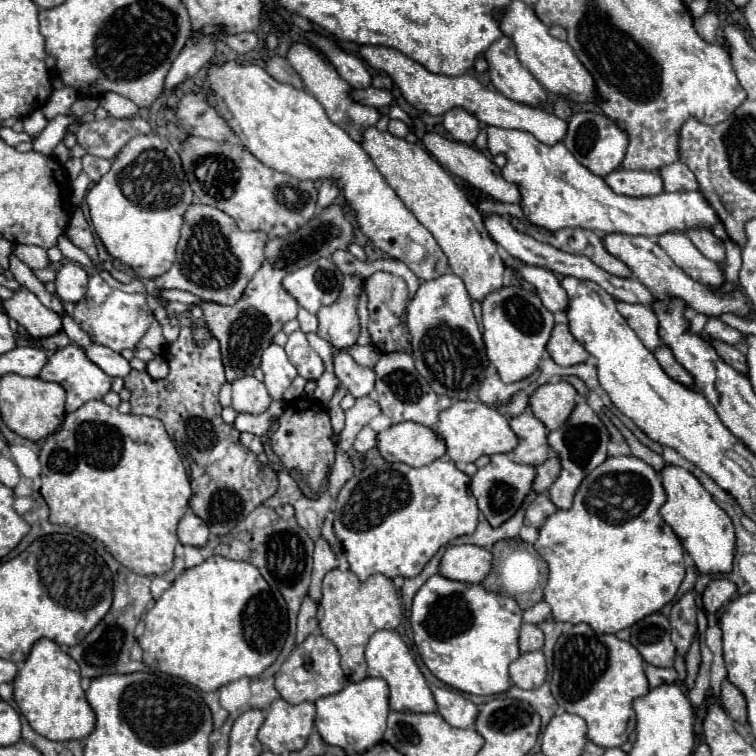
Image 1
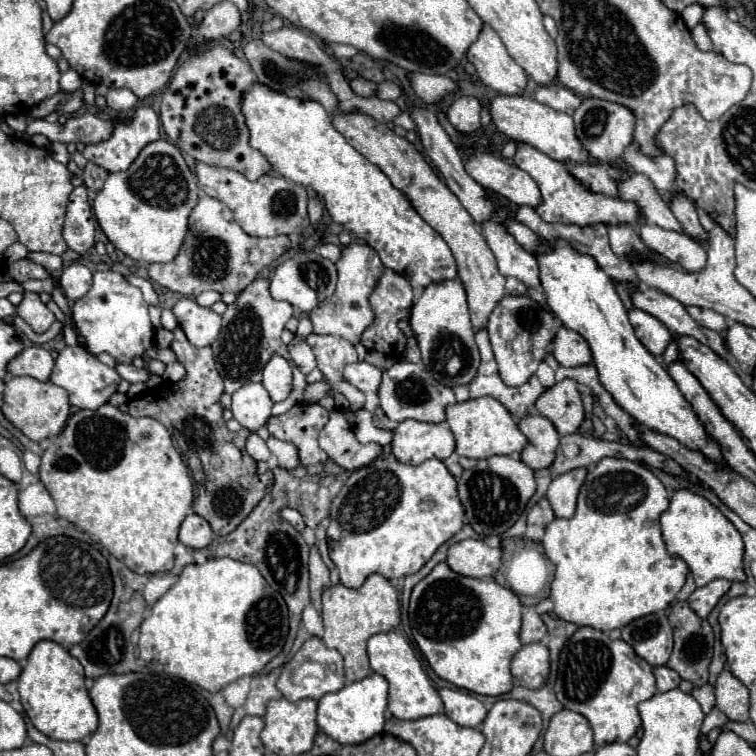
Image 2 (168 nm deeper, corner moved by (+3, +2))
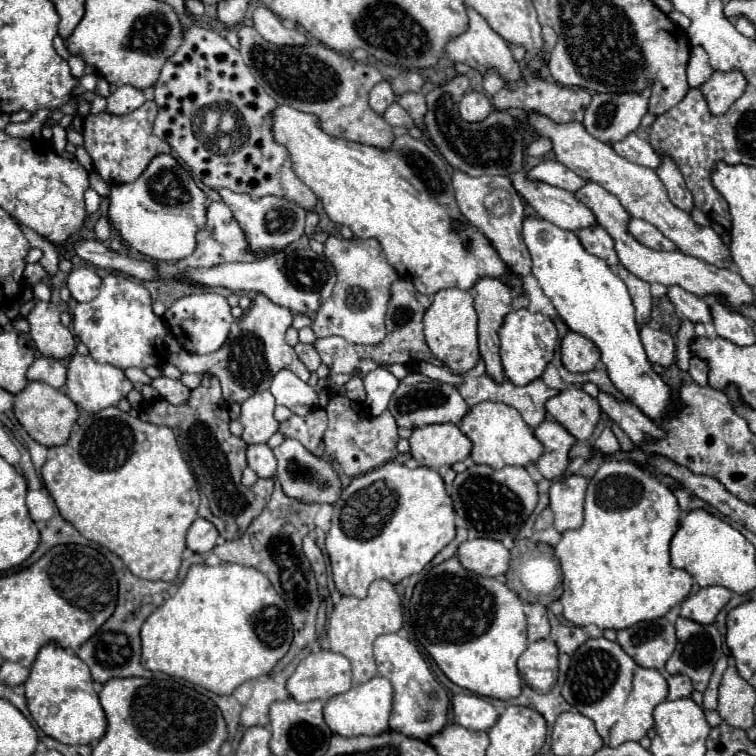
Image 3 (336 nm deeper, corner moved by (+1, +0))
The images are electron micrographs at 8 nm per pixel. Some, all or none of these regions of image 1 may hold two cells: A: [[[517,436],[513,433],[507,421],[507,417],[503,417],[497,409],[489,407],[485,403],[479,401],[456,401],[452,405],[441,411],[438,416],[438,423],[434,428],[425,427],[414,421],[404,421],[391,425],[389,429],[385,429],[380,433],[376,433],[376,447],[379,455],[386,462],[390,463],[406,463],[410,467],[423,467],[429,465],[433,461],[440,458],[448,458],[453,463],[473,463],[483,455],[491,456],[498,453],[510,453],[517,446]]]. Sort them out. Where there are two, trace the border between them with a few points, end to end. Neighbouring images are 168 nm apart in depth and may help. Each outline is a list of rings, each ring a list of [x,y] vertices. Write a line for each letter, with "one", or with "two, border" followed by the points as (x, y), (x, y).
A: two, border (434, 428), (434, 432), (444, 444), (445, 456)

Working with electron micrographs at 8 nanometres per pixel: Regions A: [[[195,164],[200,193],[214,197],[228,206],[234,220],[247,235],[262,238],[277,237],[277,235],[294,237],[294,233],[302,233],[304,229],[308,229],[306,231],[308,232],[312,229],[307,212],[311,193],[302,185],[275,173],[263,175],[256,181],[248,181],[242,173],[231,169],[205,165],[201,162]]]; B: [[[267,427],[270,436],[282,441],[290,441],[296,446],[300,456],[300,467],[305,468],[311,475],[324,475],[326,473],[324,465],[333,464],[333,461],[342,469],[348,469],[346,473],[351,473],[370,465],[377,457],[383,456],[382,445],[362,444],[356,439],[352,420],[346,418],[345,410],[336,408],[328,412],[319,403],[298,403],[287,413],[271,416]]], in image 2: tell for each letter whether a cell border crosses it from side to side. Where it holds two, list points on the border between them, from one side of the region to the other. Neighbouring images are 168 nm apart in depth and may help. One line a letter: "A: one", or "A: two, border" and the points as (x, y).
A: one
B: two, border (329, 412), (327, 421), (318, 433), (317, 442), (330, 462)

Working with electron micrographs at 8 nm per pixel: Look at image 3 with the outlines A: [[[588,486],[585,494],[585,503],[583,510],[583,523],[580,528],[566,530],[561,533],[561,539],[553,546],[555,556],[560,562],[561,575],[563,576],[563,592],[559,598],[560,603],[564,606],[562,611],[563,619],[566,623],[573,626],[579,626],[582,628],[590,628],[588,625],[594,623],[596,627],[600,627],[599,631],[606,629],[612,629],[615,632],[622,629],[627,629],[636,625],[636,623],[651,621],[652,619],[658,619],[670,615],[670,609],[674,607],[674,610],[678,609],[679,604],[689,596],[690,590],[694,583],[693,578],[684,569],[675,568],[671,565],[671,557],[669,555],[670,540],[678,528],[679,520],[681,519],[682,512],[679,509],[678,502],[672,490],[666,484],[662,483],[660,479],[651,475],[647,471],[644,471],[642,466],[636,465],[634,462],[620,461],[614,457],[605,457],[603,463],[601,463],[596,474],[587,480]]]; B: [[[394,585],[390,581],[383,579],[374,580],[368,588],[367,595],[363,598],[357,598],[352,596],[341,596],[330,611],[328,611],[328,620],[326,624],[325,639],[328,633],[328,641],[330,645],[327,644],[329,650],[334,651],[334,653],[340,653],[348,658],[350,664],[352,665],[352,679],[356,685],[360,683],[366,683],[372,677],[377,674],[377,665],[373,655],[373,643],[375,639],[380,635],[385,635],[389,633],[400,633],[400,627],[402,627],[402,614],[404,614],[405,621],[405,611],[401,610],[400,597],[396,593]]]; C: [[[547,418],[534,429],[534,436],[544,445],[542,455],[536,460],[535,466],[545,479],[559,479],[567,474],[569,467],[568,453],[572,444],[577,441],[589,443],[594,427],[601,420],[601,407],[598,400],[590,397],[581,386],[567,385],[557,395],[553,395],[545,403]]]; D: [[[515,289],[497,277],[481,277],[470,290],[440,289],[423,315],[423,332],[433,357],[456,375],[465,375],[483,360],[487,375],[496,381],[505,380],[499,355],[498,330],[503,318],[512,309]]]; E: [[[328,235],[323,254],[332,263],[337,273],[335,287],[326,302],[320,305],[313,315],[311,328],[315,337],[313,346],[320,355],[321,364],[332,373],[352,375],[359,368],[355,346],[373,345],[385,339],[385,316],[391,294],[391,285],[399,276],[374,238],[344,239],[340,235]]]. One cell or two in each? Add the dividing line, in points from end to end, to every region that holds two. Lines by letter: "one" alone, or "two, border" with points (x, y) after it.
A: one
B: one
C: two, border (548, 417), (553, 418), (577, 440)
D: two, border (469, 290), (473, 298), (476, 314), (476, 336), (481, 359)
E: two, border (317, 338), (331, 335), (342, 336), (355, 345)

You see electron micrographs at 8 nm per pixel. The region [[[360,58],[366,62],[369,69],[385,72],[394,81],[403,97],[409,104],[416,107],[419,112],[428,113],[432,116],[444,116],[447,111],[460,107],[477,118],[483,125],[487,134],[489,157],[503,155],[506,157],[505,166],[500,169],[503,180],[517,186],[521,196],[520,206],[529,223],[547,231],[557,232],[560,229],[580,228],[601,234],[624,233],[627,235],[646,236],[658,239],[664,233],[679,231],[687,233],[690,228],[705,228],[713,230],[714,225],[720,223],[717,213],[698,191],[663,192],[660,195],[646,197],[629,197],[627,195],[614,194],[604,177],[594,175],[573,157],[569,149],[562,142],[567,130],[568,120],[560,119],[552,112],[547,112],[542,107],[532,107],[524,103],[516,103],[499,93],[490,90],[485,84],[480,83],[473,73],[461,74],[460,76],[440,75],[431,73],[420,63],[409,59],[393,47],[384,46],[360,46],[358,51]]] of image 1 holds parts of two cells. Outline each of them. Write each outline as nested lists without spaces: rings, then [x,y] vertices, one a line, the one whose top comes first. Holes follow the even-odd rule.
[[[360,46],[358,51],[360,58],[366,62],[369,69],[376,69],[379,72],[385,72],[394,81],[403,97],[409,104],[416,107],[419,112],[428,113],[432,116],[444,116],[447,111],[455,107],[460,107],[468,111],[481,122],[483,126],[502,127],[509,130],[523,130],[532,134],[534,138],[539,139],[546,146],[552,146],[554,143],[562,142],[567,130],[568,120],[560,119],[552,112],[547,112],[542,107],[532,107],[524,103],[516,103],[511,99],[499,93],[499,91],[490,90],[485,84],[480,83],[473,73],[461,74],[460,76],[440,75],[431,73],[420,63],[409,59],[393,47],[384,46]]]
[[[483,126],[487,134],[489,157],[503,155],[505,166],[500,169],[503,180],[517,186],[521,196],[520,206],[529,223],[547,231],[557,232],[560,229],[580,228],[601,234],[624,233],[627,235],[646,236],[658,239],[664,233],[679,231],[687,233],[690,228],[705,228],[713,230],[720,223],[717,213],[698,191],[663,192],[660,195],[646,197],[629,197],[614,194],[604,177],[594,175],[573,157],[563,142],[546,146],[532,134],[523,130],[509,130],[502,127]]]

